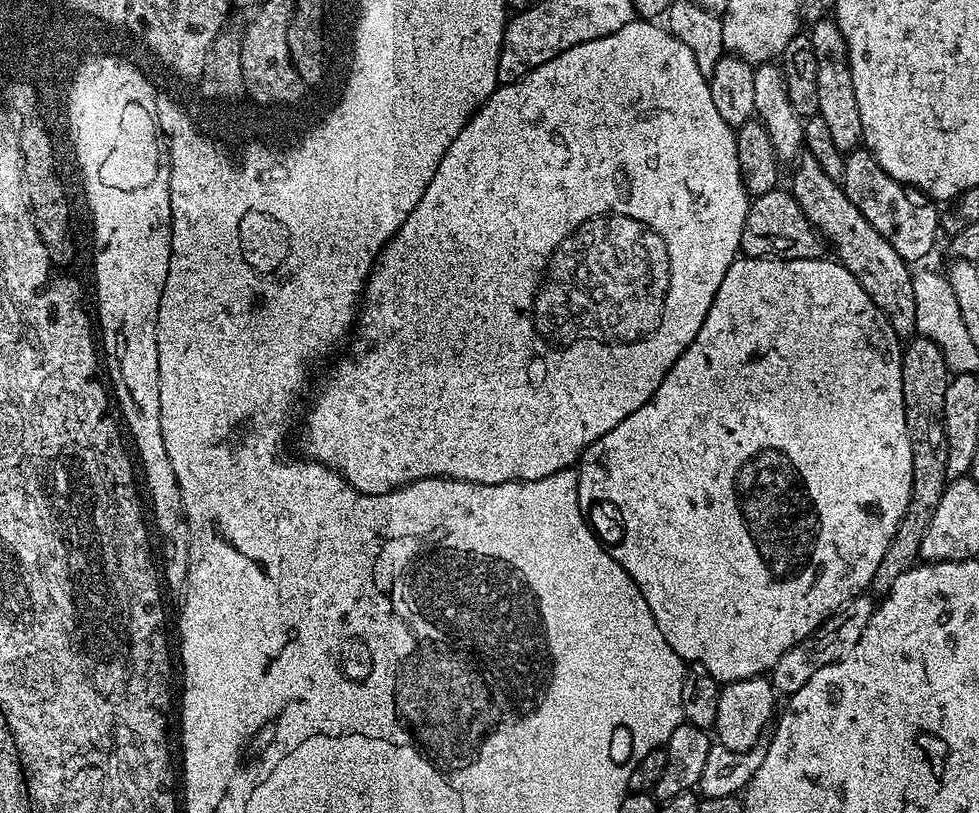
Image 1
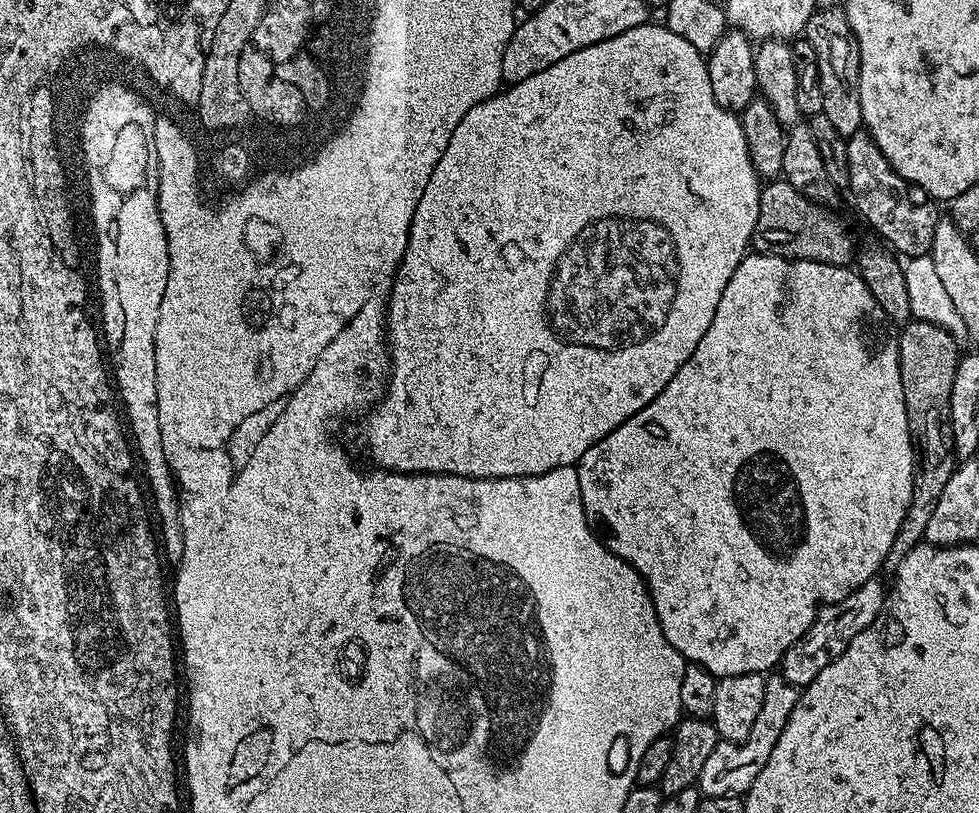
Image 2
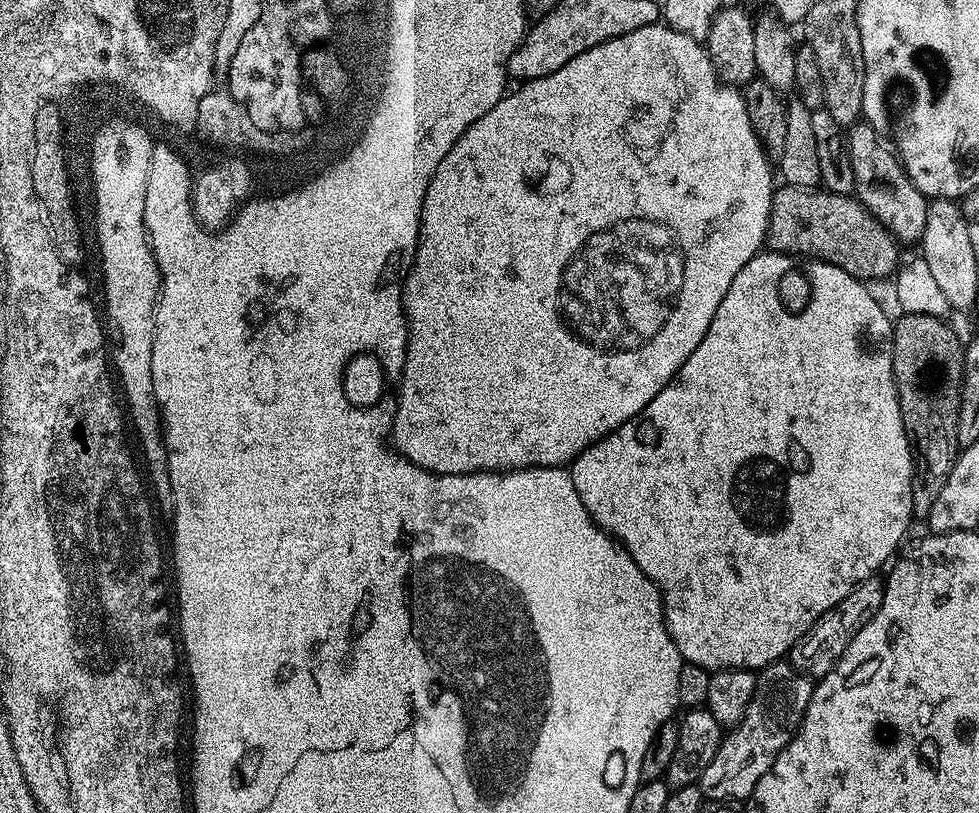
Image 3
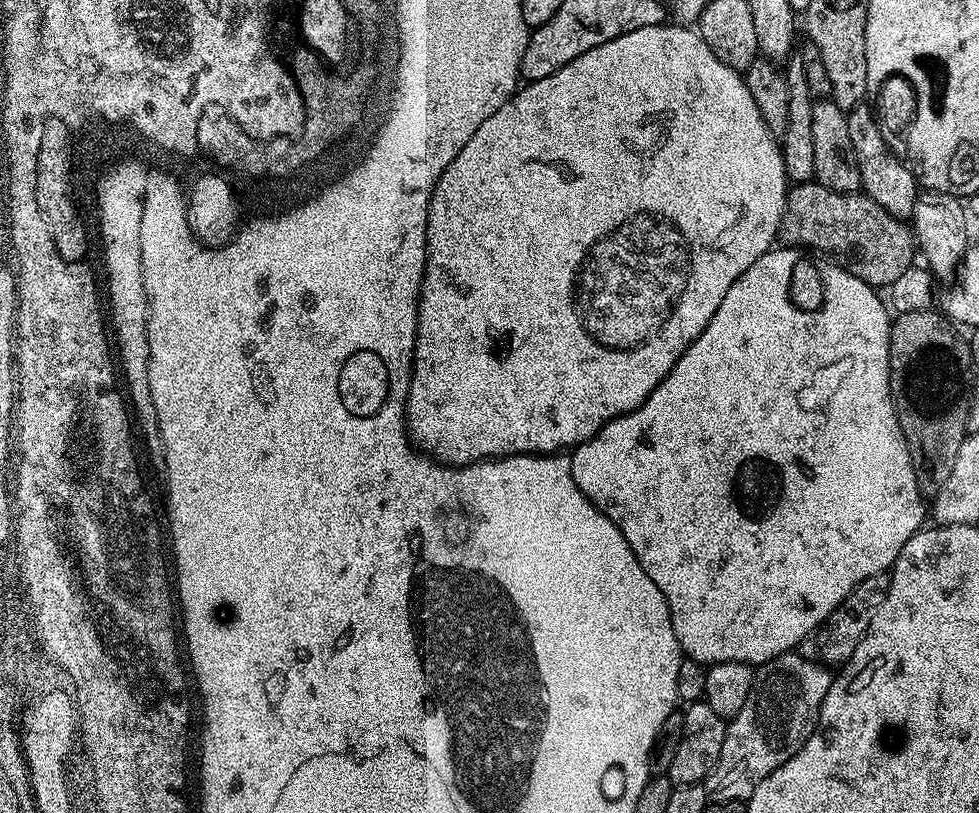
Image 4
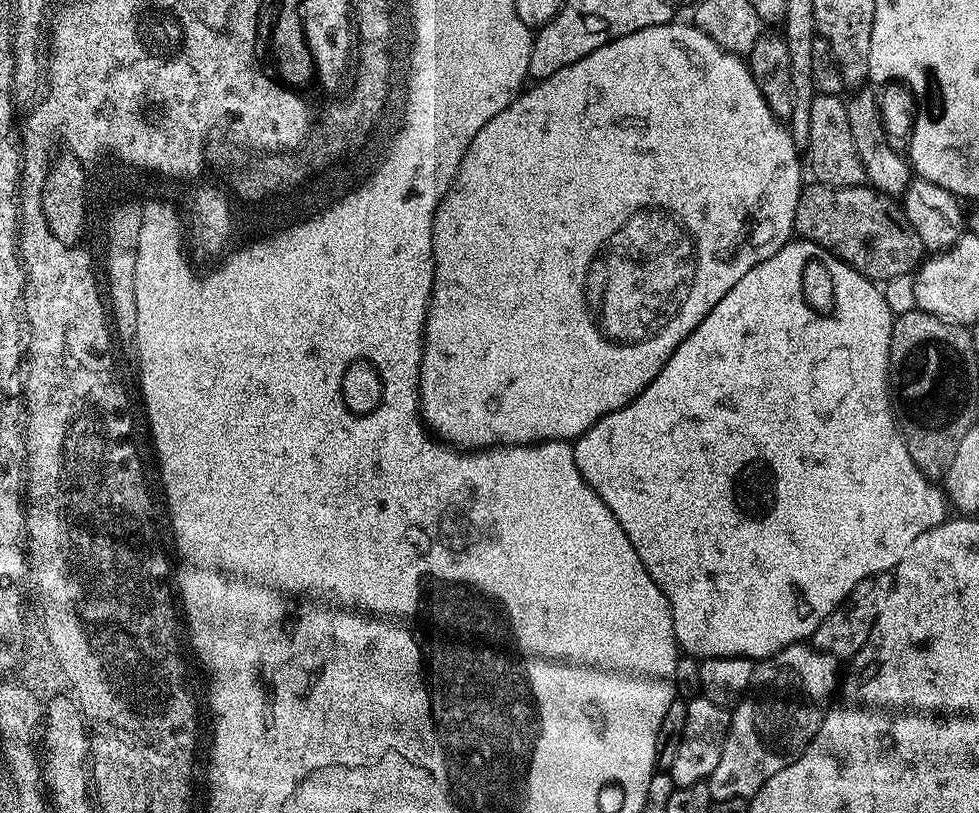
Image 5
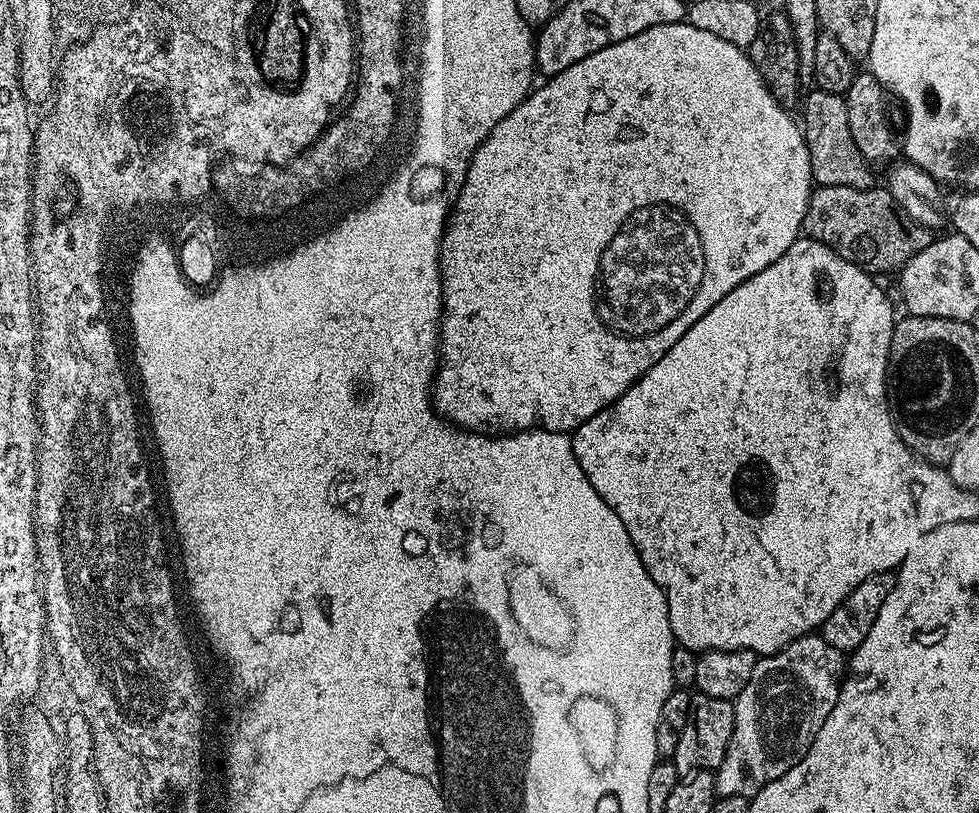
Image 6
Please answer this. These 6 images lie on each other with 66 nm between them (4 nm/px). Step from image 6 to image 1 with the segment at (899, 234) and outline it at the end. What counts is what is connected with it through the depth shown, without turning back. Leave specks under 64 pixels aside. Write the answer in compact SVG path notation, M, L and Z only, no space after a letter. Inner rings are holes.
M777 186L749 203L746 226L742 226L741 253L753 260L818 260L825 255L826 244L816 227L808 221L791 191Z

